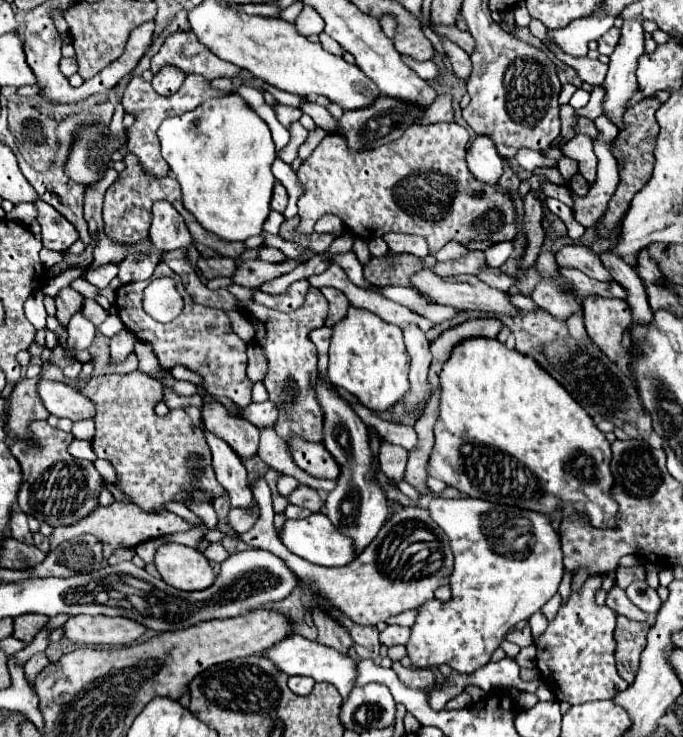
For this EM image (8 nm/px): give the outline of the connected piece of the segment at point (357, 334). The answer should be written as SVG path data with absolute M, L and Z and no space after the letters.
M350 306L348 316L340 320L334 328L330 344L330 382L342 386L352 396L360 400L362 406L384 412L400 402L408 392L408 366L410 356L402 338L402 330L394 324L384 322L368 310Z

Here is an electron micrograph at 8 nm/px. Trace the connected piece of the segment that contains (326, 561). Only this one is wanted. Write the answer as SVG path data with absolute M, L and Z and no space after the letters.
M316 512L308 518L302 518L302 520L286 520L280 540L292 554L296 554L312 564L320 564L320 566L328 566L328 568L348 566L356 558L356 550L354 550L352 540L346 538L342 532L338 532L336 526L322 512Z

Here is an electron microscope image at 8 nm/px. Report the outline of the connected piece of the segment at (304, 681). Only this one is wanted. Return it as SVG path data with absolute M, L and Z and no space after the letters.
M292 676L290 680L288 680L288 688L294 692L294 694L298 694L298 696L306 696L306 694L310 694L312 692L312 686L314 686L314 680L312 678L306 678L306 676Z

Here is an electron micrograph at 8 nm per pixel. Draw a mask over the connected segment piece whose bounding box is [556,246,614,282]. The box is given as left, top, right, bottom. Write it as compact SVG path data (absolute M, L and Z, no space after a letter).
M564 246L558 256L556 262L560 266L568 266L568 268L578 268L582 270L586 276L600 280L600 282L612 282L614 278L610 276L610 272L602 266L602 260L586 246Z

